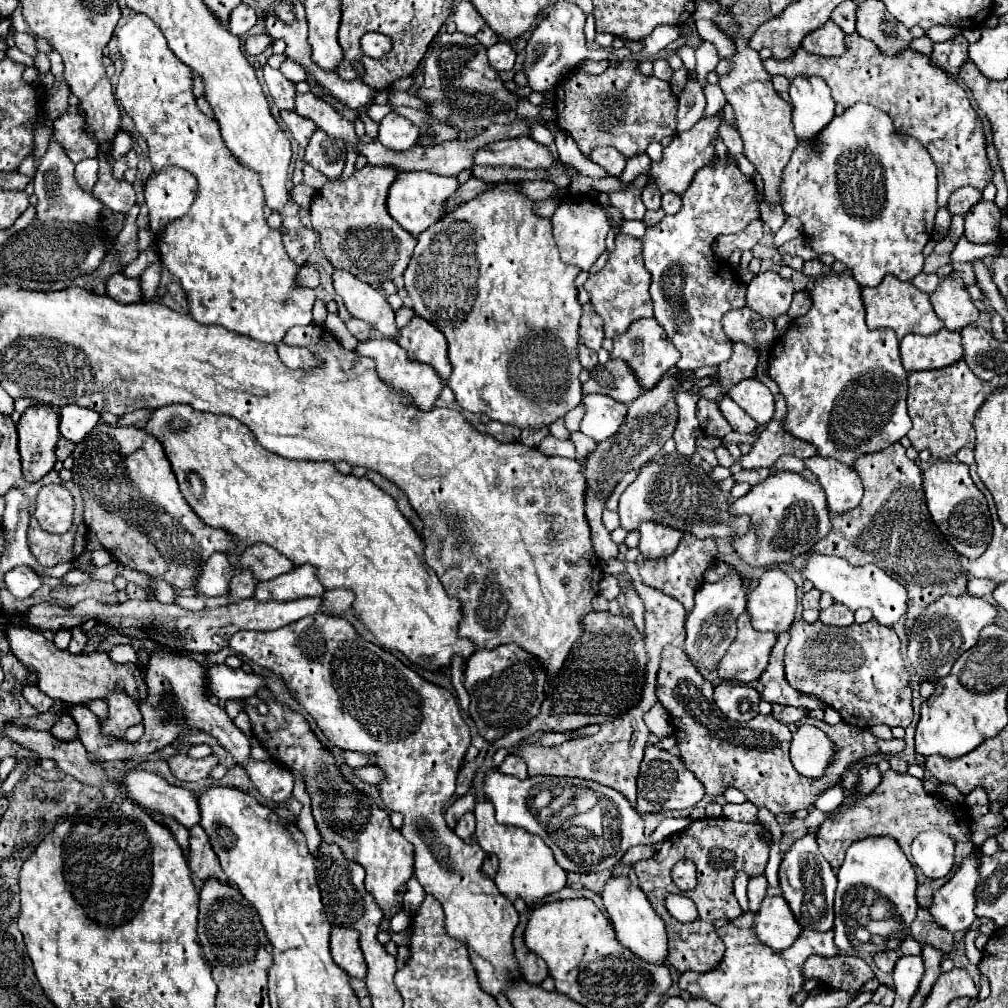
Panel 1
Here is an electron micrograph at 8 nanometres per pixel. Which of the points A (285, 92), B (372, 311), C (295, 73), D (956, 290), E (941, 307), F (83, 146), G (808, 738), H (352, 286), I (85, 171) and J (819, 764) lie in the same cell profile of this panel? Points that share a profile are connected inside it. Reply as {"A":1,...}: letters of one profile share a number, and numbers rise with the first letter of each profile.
{"A":1,"B":2,"C":3,"D":4,"E":4,"F":5,"G":6,"H":2,"I":7,"J":6}

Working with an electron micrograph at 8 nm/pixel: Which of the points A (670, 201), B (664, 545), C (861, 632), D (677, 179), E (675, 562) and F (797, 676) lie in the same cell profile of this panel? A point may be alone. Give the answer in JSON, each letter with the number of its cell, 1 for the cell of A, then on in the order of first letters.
{"A":1,"B":2,"C":3,"D":4,"E":5,"F":3}

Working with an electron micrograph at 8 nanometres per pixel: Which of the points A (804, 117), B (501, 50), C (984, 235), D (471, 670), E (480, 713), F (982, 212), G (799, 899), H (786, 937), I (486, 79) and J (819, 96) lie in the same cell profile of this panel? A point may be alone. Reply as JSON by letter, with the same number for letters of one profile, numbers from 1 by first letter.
{"A":1,"B":2,"C":3,"D":4,"E":4,"F":3,"G":5,"H":6,"I":7,"J":1}

